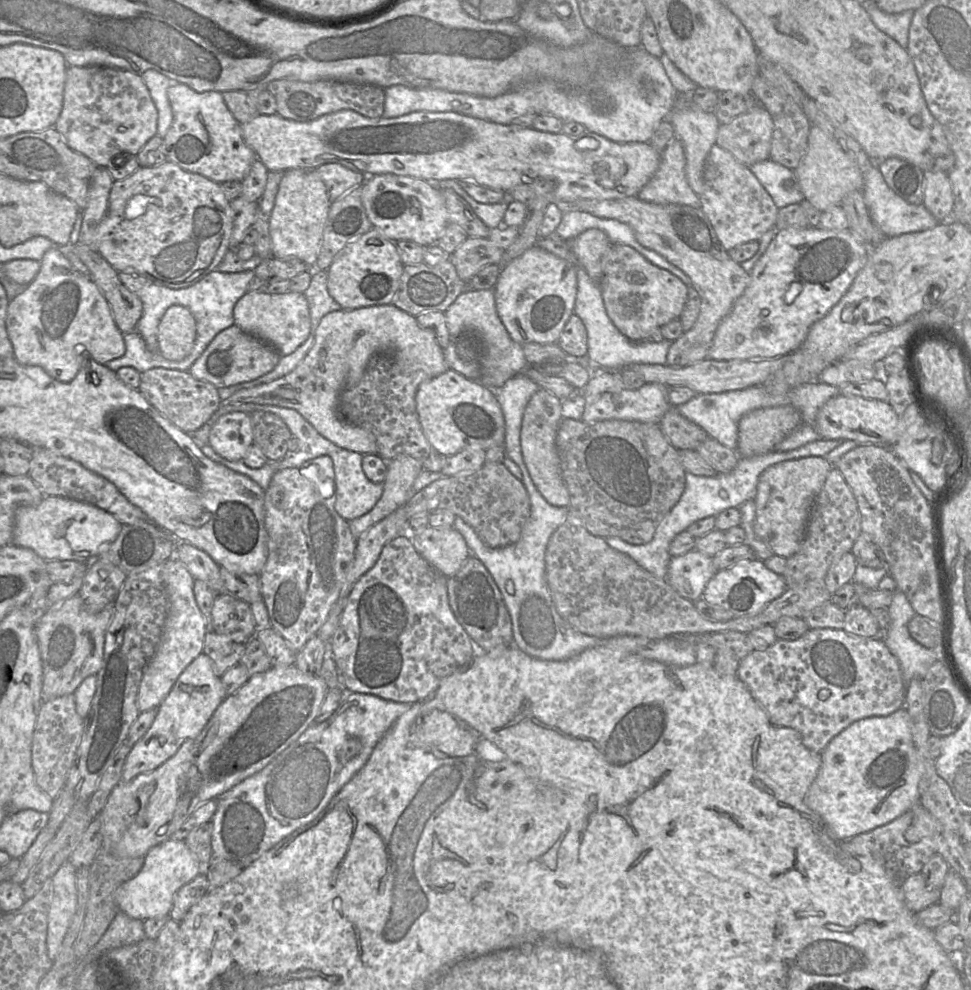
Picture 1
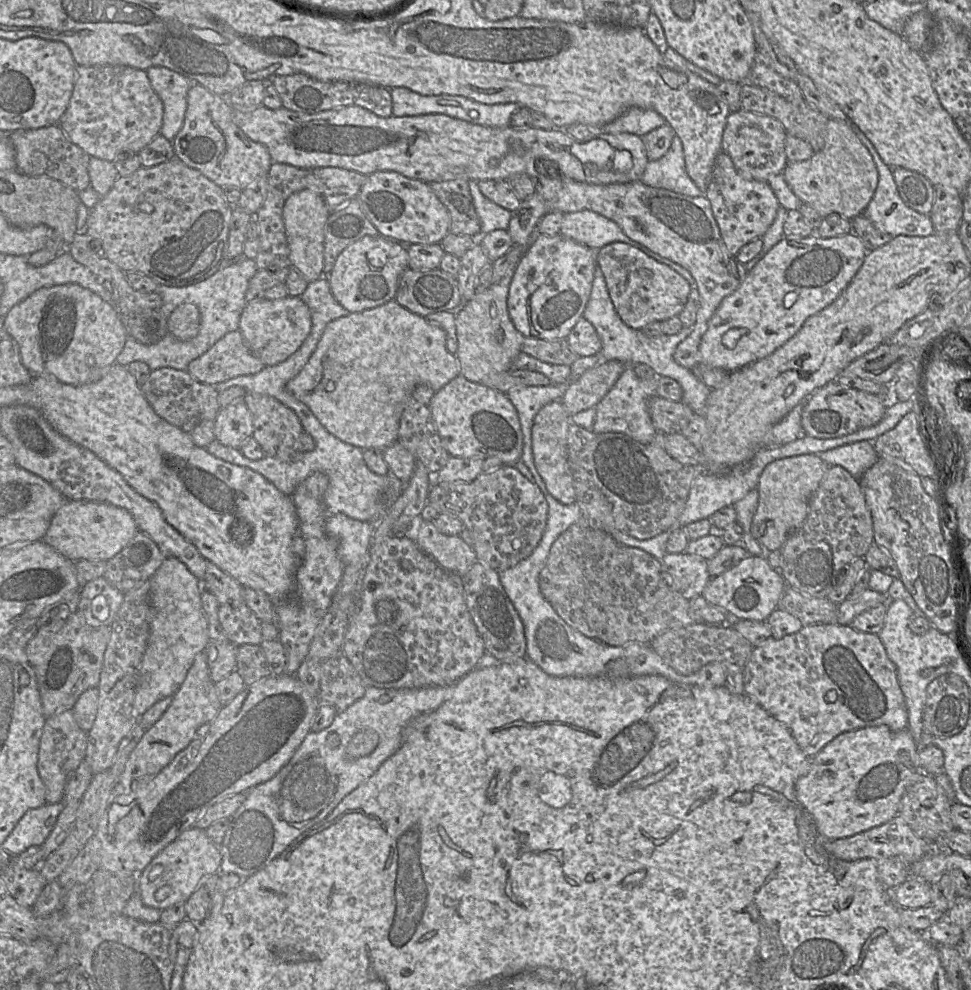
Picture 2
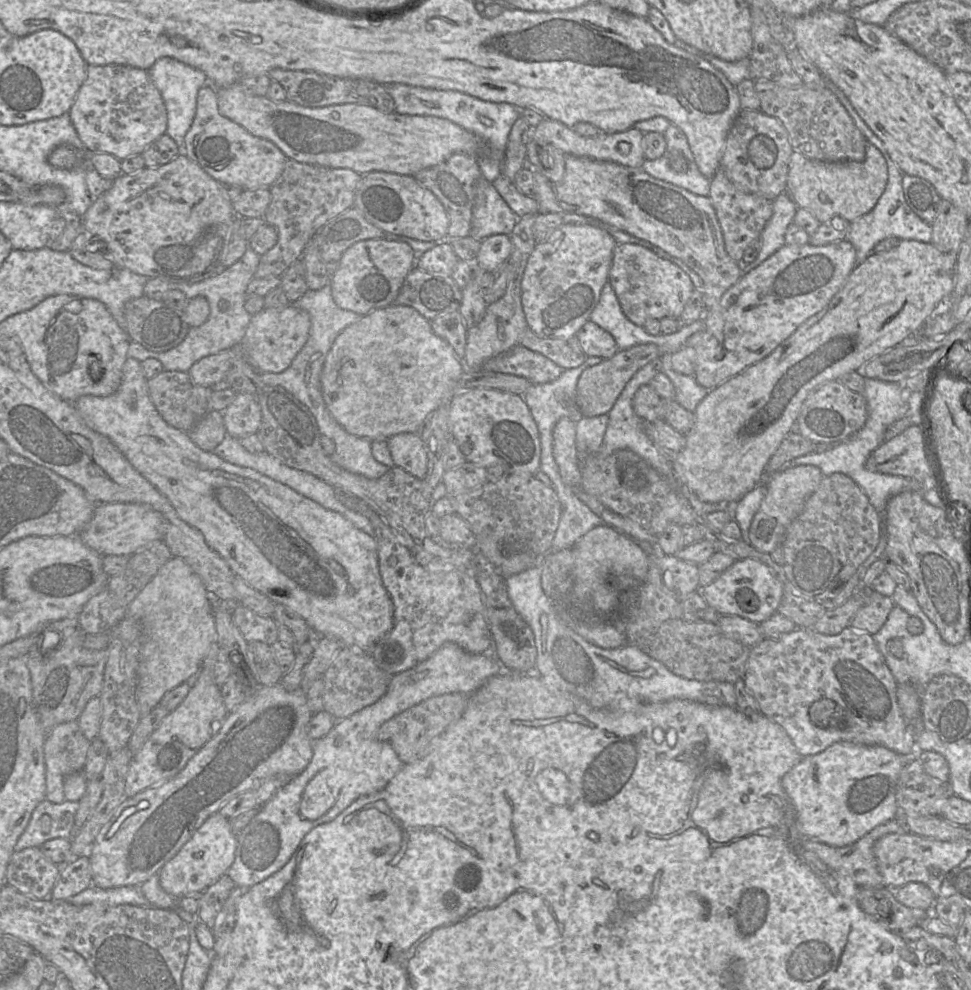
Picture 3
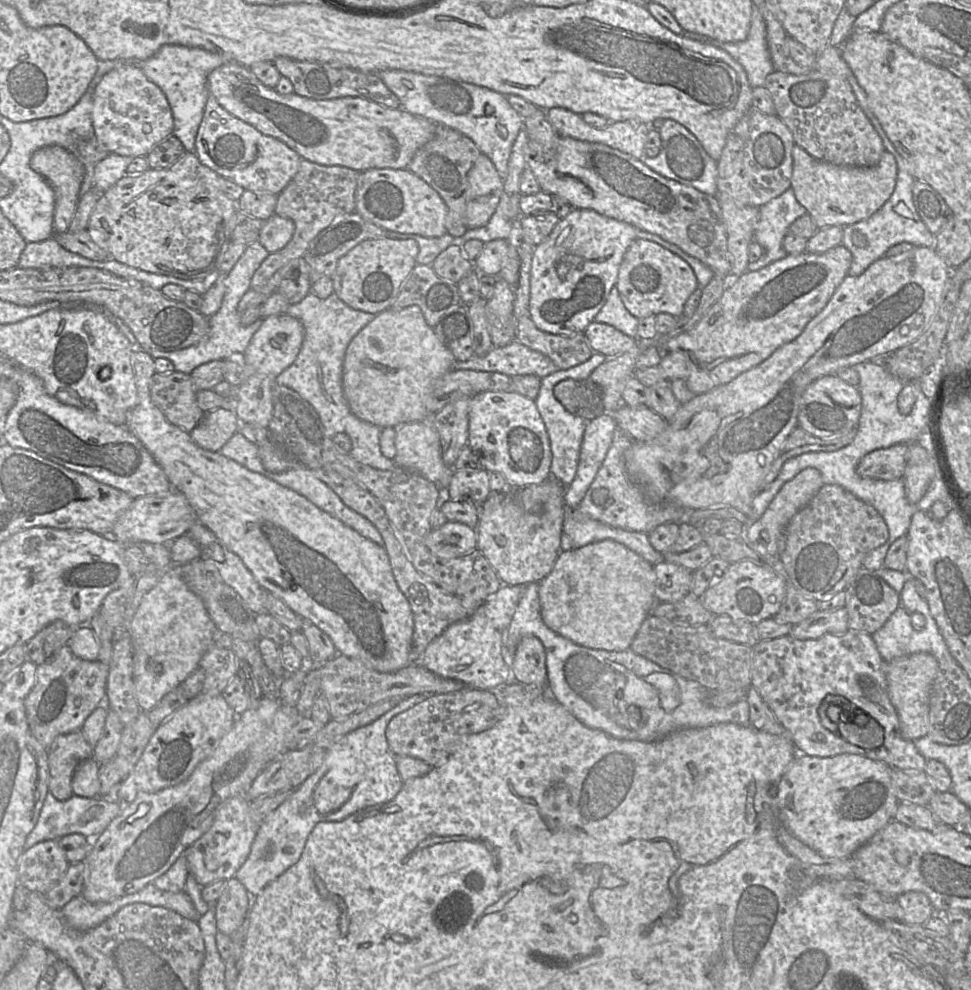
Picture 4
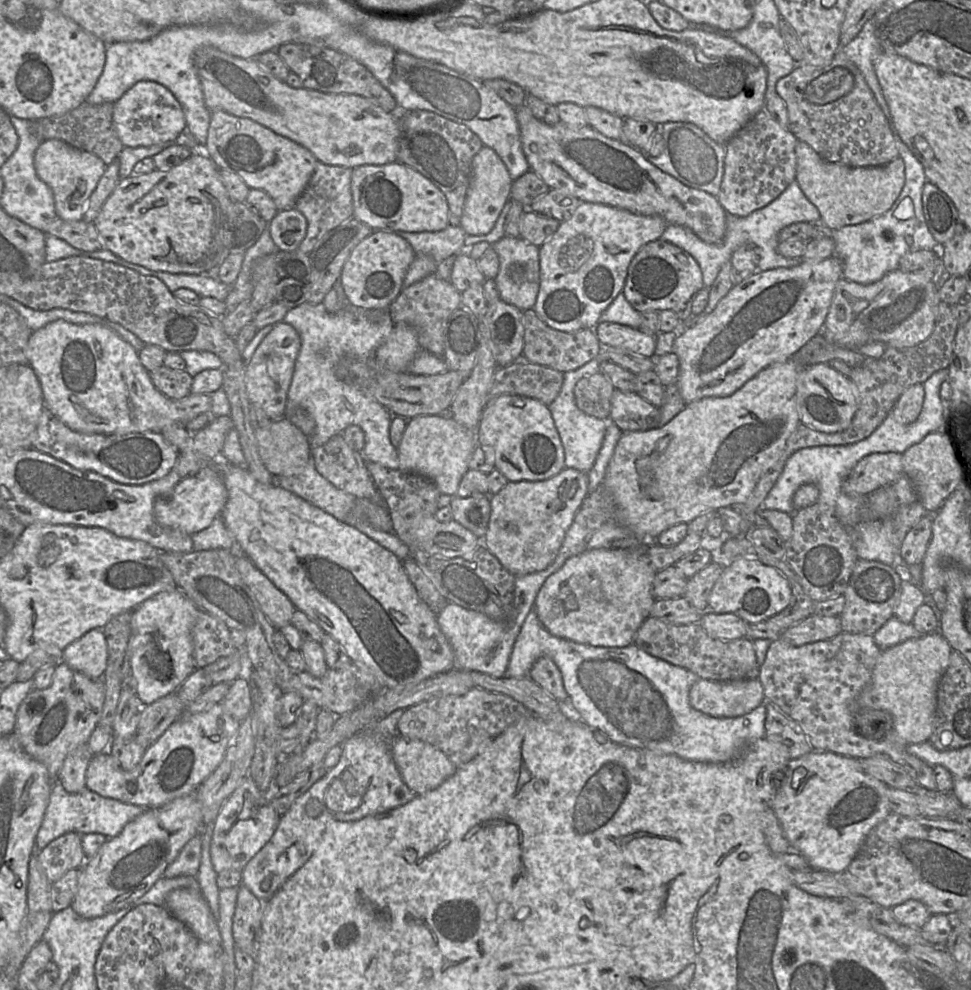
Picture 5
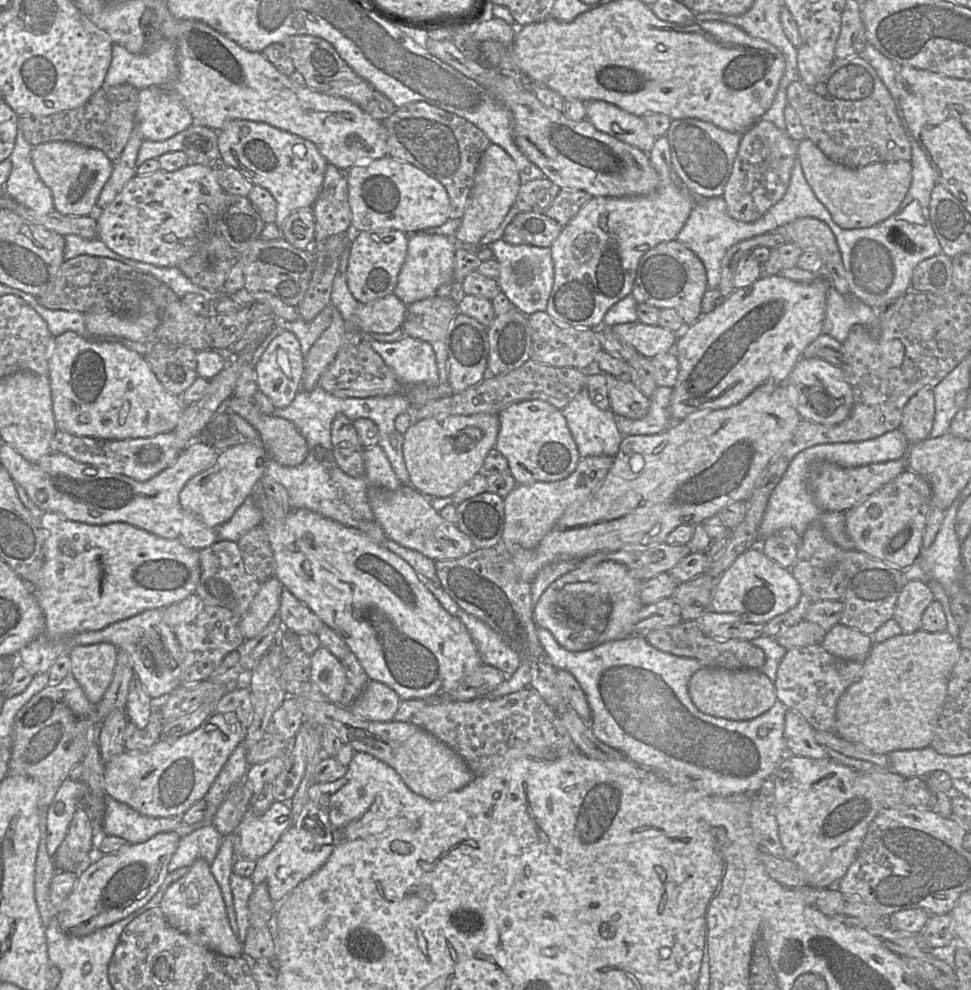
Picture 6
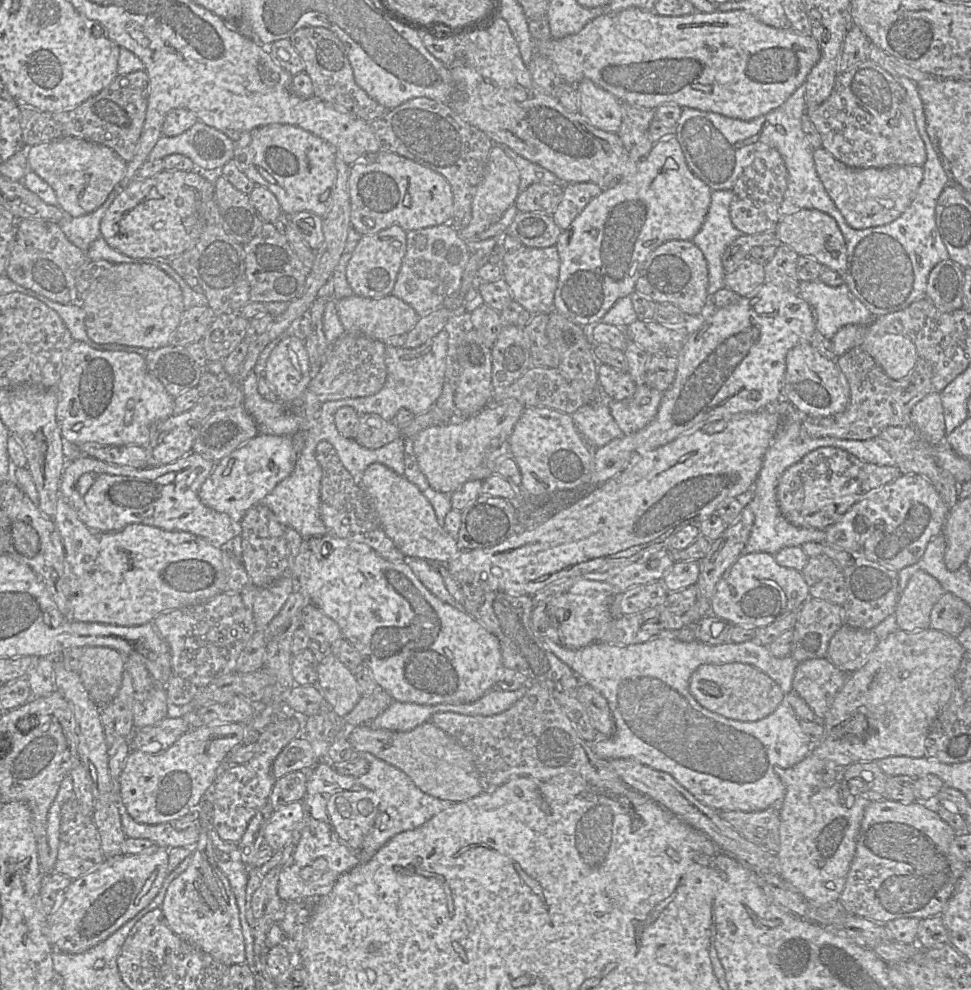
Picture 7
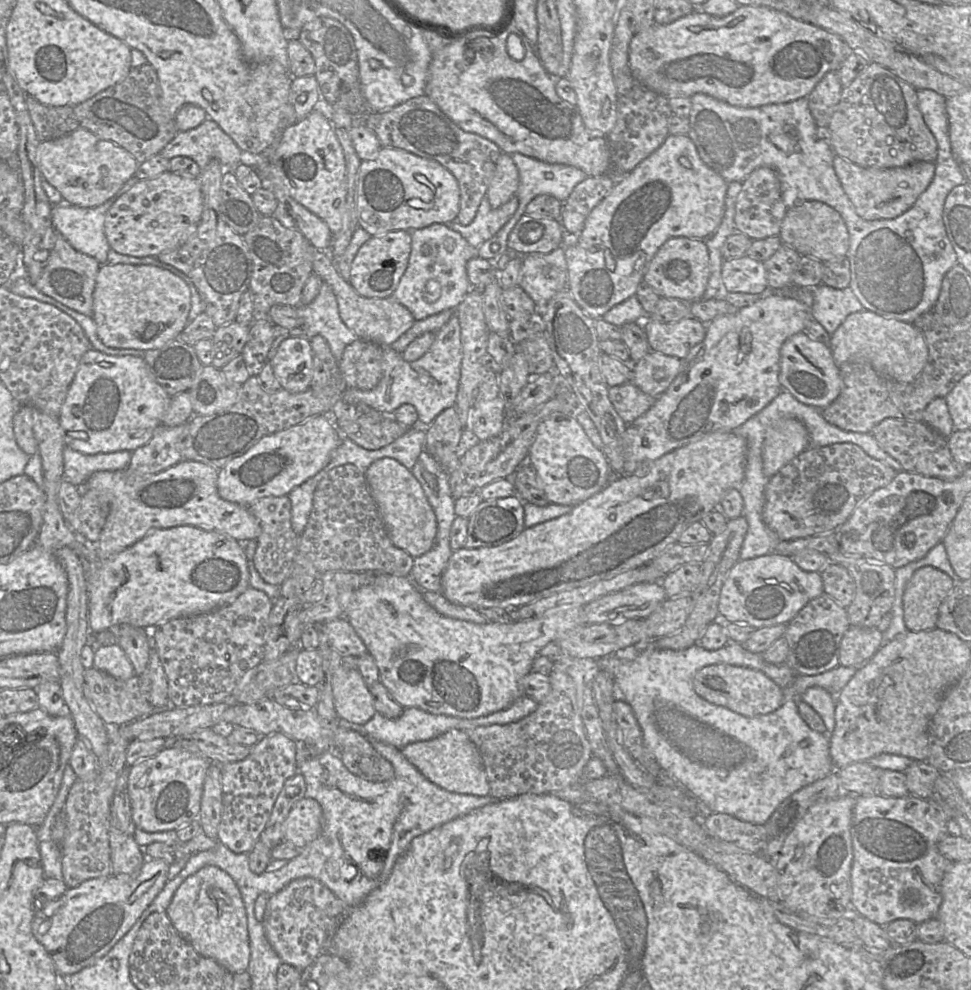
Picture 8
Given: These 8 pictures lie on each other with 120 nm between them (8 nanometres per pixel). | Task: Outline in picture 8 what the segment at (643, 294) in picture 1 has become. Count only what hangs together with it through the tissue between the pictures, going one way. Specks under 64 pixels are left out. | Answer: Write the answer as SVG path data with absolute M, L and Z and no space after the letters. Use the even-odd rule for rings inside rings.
M674 237L667 240L650 261L643 281L664 298L676 298L686 303L702 299L709 278L709 252L705 239Z

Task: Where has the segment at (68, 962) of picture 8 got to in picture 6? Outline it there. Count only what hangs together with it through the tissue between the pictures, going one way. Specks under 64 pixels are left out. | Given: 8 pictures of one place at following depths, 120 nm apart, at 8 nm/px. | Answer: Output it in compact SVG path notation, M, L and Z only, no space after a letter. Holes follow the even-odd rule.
M163 832L142 843L129 843L112 853L97 854L94 851L94 862L83 867L78 874L73 890L56 915L62 931L72 936L86 936L124 919L142 908L157 893L168 875L168 864L180 839L175 832Z

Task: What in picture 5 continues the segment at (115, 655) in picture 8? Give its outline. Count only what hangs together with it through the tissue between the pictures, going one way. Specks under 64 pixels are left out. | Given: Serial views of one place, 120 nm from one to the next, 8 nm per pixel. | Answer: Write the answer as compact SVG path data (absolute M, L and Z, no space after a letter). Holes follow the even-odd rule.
M91 629L68 644L62 651L61 661L91 679L103 679L108 649L102 629Z

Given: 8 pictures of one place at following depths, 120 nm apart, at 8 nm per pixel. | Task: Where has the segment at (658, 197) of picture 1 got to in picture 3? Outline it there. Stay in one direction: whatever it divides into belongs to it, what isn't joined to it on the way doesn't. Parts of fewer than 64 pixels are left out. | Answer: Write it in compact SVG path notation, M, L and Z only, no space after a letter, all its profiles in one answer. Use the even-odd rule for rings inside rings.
M670 123L663 135L666 141L664 154L655 160L645 159L642 170L693 194L709 196L711 178L699 171L684 133Z

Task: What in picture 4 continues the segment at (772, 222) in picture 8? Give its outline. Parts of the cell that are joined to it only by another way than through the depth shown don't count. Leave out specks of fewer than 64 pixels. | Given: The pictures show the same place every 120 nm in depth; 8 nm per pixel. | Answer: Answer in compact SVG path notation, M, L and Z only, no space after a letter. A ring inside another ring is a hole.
M750 108L730 132L717 161L718 193L729 195L741 206L761 207L791 187L793 174L791 131L776 115Z

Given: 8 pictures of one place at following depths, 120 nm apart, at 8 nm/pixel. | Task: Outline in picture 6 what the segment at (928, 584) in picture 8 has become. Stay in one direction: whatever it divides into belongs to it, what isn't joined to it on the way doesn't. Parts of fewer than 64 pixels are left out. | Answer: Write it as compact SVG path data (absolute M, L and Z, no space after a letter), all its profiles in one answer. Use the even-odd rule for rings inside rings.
M920 580L906 582L896 600L893 619L903 633L913 633L920 629L925 609L934 601L927 584Z

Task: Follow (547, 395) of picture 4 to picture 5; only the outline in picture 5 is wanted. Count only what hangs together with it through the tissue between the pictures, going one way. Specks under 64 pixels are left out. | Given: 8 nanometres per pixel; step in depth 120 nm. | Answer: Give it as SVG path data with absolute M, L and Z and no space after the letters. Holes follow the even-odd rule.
M596 357L576 370L565 372L559 394L548 405L564 449L565 468L574 468L587 473L592 468L601 448L607 420L590 416L581 411L576 406L573 390L578 380L600 372L603 359L605 358Z

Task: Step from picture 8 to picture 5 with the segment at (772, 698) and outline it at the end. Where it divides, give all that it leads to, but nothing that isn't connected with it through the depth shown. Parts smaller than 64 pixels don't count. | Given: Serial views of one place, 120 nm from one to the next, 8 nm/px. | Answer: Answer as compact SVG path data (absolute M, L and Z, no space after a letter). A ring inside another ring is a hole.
M758 678L712 681L701 679L690 688L693 708L714 717L737 717L764 703L764 691Z

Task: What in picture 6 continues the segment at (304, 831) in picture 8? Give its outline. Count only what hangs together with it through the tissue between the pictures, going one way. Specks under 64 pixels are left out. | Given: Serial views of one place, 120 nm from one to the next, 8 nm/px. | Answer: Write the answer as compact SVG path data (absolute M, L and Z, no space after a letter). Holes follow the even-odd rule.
M274 800L260 817L249 810L232 835L235 859L257 860L267 854L291 825L290 802Z

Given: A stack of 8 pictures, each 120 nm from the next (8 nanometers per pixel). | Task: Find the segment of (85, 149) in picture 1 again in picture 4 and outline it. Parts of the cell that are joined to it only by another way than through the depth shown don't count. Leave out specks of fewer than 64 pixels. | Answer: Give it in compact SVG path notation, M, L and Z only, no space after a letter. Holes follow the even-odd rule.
M119 63L106 73L93 91L91 113L94 138L109 153L127 157L146 156L154 146L171 136L174 120L170 105L163 91L150 81L138 63Z

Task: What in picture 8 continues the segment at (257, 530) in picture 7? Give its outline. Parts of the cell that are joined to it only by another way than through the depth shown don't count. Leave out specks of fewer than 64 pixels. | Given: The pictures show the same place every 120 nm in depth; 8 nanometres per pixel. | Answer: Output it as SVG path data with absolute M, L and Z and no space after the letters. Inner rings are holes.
M288 495L269 496L255 500L248 508L262 529L256 539L257 548L252 559L255 570L266 583L280 586L290 576L292 561L297 553L298 535L291 526L291 501Z

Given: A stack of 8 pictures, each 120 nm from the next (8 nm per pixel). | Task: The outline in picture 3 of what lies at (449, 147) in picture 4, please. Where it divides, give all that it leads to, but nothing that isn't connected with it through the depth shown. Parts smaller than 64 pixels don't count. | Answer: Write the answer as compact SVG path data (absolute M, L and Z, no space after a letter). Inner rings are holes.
M454 153L443 162L418 171L413 177L422 186L429 189L445 208L449 219L447 239L451 240L468 236L471 228L475 184L482 177L476 156Z

